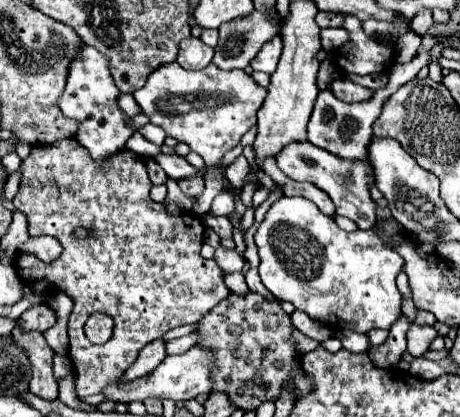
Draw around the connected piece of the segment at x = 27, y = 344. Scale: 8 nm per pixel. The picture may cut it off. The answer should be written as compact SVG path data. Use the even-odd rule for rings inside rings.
M15 327L13 341L17 347L21 347L27 353L31 361L33 377L29 383L29 391L45 399L57 397L57 379L53 375L53 351L47 345L45 337L37 331L25 333L19 327Z

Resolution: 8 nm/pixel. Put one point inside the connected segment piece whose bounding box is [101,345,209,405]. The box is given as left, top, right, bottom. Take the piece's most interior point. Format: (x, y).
(181, 377)

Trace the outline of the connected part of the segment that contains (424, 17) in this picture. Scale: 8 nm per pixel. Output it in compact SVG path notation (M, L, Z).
M423 9L413 18L411 29L418 35L425 35L433 24L432 13L427 9Z

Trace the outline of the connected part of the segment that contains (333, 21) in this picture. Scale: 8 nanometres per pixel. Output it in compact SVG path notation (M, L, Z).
M319 11L317 17L315 17L315 21L317 21L317 25L319 25L321 29L325 29L325 27L339 27L341 21L343 21L343 15L339 15L339 13L325 13L325 11Z

